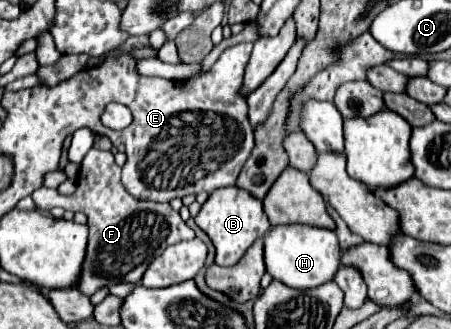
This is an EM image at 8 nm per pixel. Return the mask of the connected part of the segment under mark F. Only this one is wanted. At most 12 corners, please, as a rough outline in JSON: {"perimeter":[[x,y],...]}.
{"perimeter":[[87,152],[77,190],[41,186],[39,210],[87,216],[85,296],[137,284],[195,238],[169,204],[137,200],[113,152]]}

